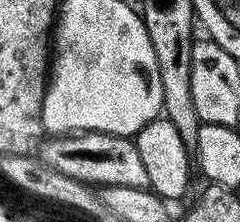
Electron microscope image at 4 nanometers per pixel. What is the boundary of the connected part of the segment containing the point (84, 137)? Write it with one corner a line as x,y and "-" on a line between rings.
80,132
66,136
51,136
42,143
41,157
57,172
95,188
105,186
149,187
149,175
145,172
145,164
141,164
141,156
137,156
134,141
121,134

